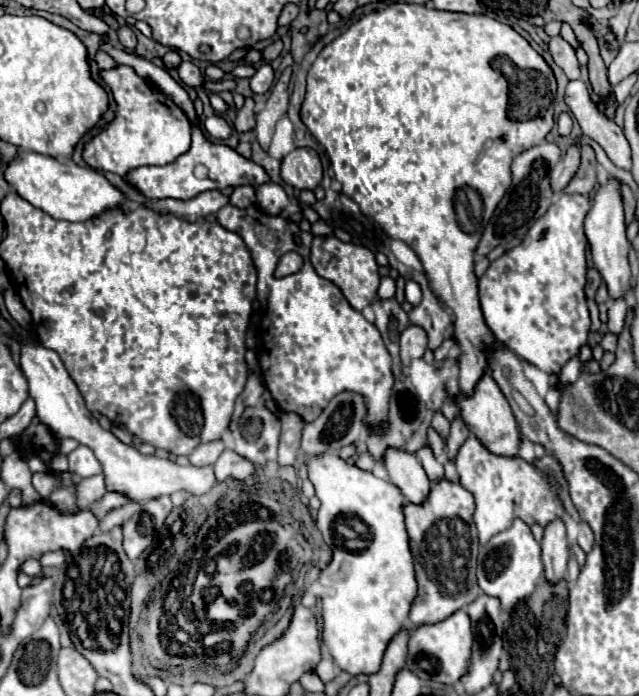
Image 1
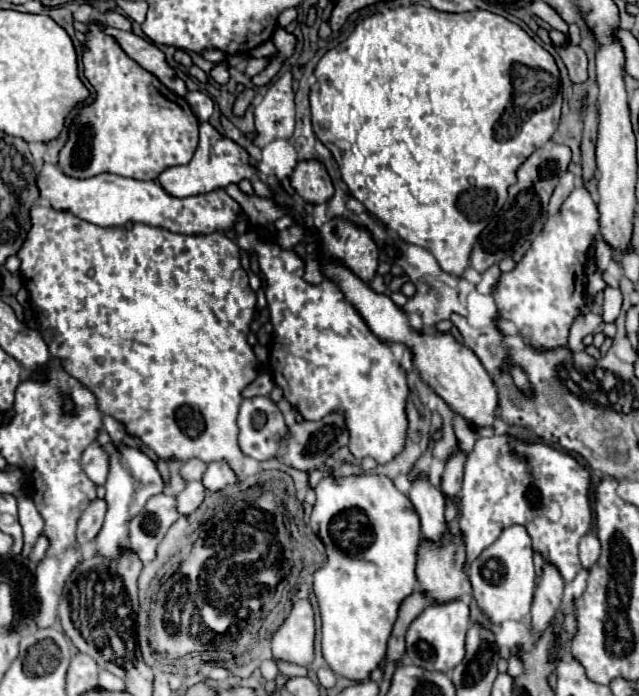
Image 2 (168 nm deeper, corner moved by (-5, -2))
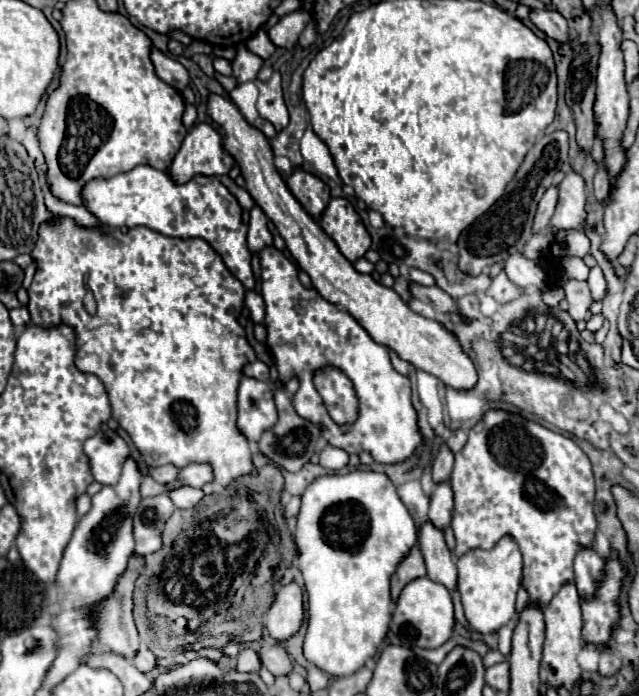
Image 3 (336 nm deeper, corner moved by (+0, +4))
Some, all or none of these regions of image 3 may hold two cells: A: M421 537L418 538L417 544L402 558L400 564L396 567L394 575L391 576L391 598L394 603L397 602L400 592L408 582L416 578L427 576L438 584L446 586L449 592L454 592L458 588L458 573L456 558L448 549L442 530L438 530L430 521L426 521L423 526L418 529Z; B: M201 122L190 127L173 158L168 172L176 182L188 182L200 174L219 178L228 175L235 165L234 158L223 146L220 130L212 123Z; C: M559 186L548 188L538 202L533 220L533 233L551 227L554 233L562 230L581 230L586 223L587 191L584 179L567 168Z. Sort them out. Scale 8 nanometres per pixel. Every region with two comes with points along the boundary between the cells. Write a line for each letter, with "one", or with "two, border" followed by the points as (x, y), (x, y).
A: two, border (417, 542), (423, 559), (427, 575)
B: one
C: two, border (557, 187), (557, 202), (550, 218), (549, 226)

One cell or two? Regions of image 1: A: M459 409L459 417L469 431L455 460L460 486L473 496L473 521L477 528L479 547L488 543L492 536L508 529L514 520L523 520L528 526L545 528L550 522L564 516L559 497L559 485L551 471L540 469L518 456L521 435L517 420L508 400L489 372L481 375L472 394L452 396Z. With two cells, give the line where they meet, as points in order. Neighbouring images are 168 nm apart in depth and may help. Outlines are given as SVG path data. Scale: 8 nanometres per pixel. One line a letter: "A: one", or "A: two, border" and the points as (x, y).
A: two, border (470, 434), (472, 433), (494, 453), (517, 456)

